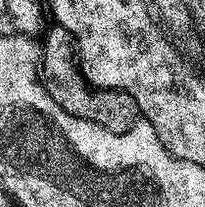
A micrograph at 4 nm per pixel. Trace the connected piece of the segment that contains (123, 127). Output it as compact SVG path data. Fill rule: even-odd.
M53 23L48 33L45 31L44 44L42 40L42 55L38 65L38 75L44 88L74 118L82 118L86 122L94 122L114 134L128 132L140 116L138 106L130 94L126 94L117 88L93 88L84 75L80 73L76 46L72 35L61 24Z

